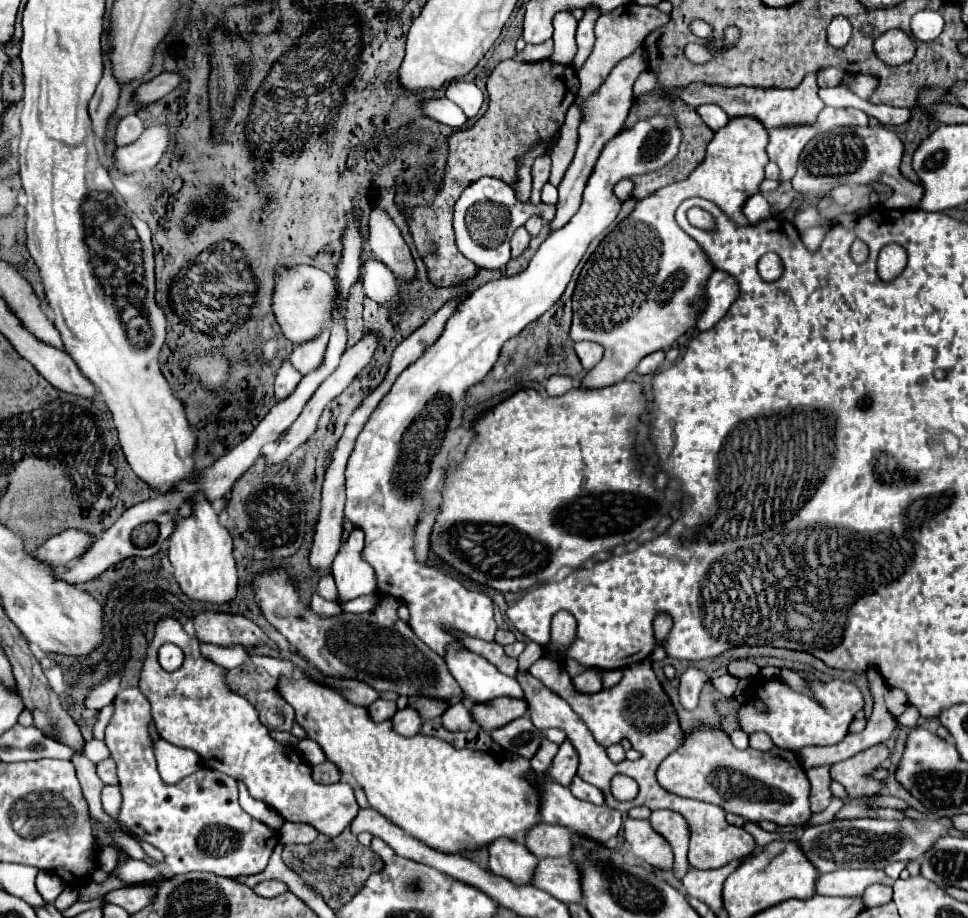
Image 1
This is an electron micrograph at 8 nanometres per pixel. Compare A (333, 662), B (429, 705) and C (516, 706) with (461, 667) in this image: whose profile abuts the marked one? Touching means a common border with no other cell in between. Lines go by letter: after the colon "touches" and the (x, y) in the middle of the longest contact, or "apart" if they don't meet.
A: touches (454, 677)
B: apart
C: touches (496, 697)

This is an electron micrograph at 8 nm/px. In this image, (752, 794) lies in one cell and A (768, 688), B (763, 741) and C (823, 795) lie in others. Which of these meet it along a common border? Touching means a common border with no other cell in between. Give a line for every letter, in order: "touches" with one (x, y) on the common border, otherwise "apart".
A: touches (786, 749)
B: touches (762, 750)
C: touches (809, 792)

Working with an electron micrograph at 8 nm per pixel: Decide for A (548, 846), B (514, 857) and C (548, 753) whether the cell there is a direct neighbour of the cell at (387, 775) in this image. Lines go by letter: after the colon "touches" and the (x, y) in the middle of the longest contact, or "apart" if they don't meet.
A: touches (530, 829)
B: touches (503, 837)
C: touches (530, 766)

